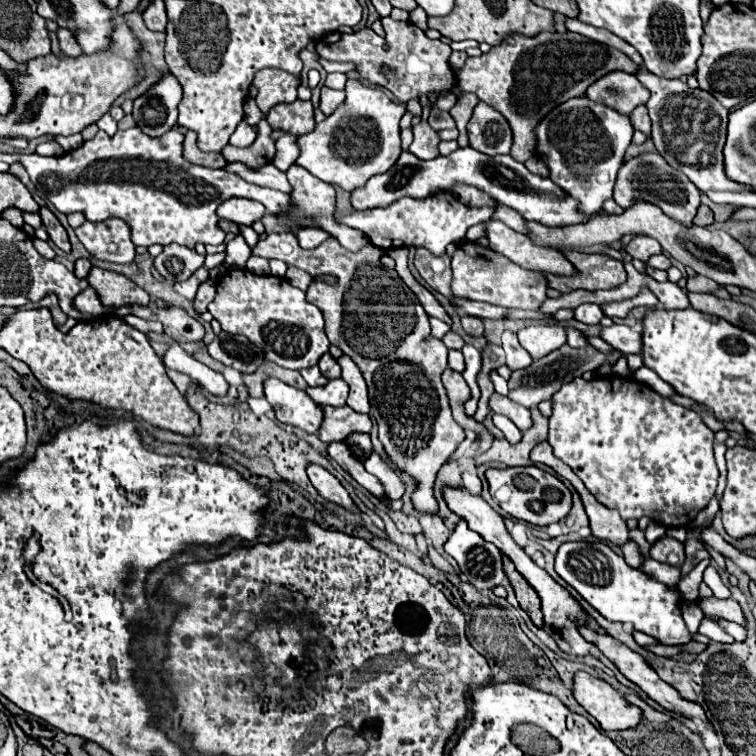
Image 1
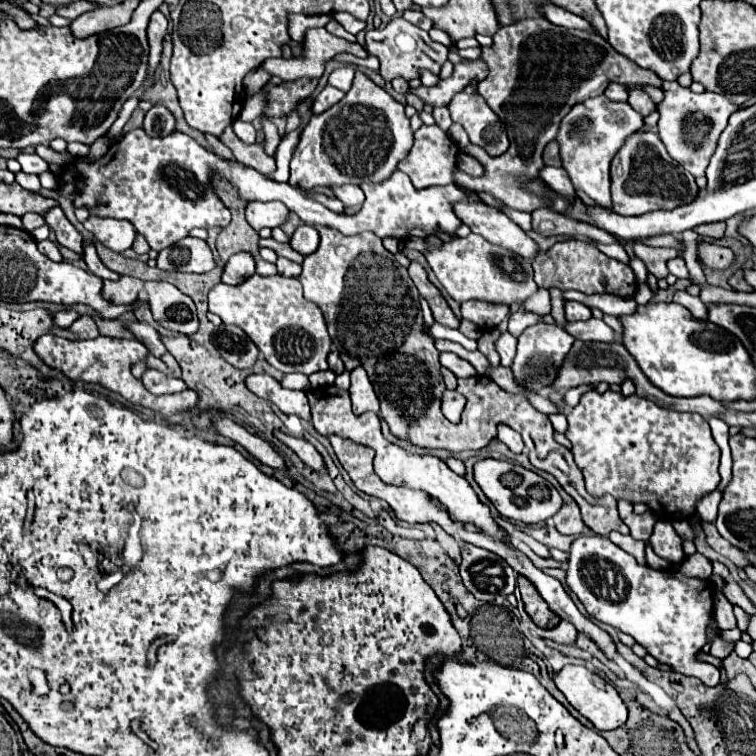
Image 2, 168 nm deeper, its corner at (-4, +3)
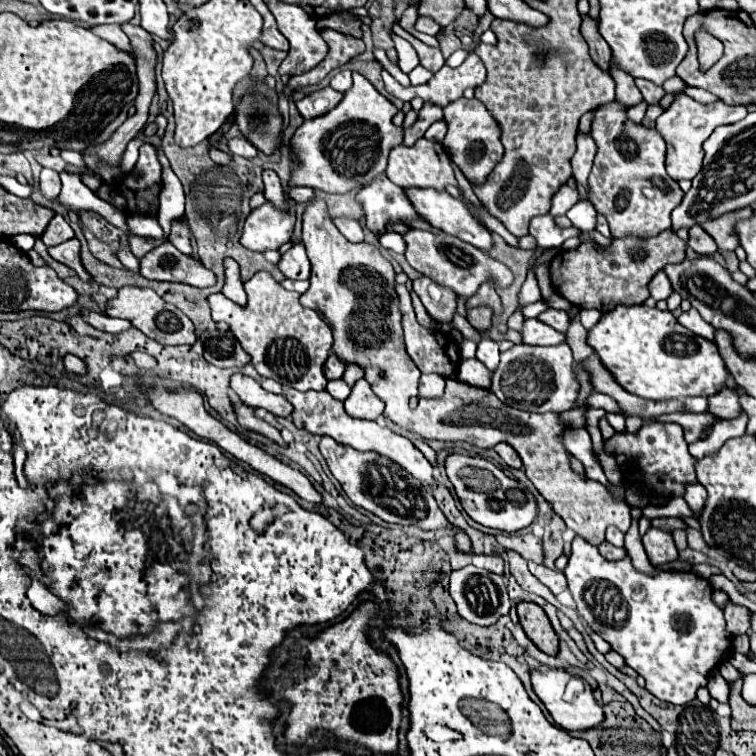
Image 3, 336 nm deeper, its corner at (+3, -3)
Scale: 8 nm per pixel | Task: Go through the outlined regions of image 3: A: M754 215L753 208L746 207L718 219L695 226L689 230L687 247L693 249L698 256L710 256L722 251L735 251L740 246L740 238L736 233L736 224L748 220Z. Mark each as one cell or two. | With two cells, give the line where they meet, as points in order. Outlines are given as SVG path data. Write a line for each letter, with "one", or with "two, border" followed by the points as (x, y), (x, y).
A: two, border (701, 225), (716, 243), (719, 251)

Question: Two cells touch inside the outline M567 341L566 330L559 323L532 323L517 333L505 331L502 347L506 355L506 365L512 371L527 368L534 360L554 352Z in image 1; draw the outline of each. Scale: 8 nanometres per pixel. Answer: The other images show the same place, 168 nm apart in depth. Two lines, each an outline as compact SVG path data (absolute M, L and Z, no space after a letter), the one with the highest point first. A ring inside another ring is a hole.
M532 323L521 328L517 333L521 346L531 354L534 360L554 352L567 341L566 330L559 323Z
M503 332L502 347L506 355L506 365L512 371L527 368L534 362L531 354L521 346L517 334L514 332Z

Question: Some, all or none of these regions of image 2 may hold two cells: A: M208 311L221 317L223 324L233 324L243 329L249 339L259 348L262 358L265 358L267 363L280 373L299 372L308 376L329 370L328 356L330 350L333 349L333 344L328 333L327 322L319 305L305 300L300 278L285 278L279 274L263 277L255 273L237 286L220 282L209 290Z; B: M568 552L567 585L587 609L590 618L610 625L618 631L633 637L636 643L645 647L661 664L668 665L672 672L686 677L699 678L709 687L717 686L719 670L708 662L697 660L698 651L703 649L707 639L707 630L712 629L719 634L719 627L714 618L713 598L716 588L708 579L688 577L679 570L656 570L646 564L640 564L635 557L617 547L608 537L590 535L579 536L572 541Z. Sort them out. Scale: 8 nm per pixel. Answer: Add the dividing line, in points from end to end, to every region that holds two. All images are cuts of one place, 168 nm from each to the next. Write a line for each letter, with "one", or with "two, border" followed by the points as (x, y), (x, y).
A: one
B: one

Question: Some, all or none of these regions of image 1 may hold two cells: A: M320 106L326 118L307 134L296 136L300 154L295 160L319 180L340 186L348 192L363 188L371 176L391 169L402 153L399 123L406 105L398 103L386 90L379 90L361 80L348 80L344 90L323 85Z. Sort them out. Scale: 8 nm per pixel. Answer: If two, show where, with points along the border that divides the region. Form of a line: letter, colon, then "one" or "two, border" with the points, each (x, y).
A: two, border (344, 90), (344, 99), (326, 117)

